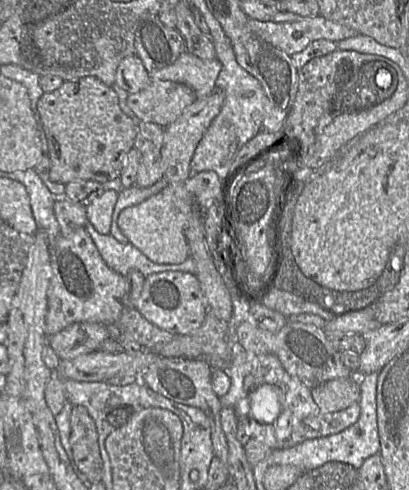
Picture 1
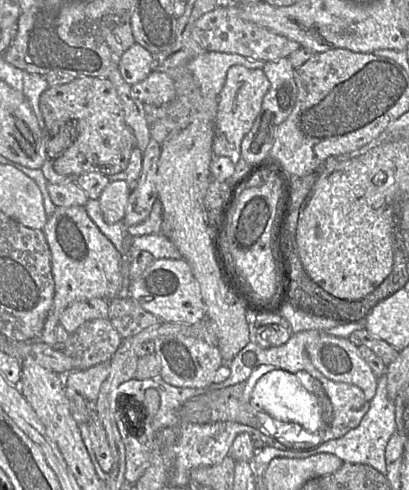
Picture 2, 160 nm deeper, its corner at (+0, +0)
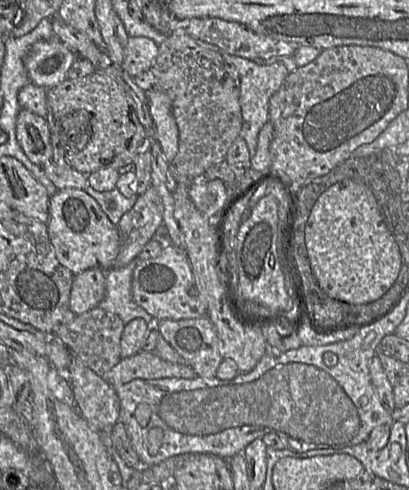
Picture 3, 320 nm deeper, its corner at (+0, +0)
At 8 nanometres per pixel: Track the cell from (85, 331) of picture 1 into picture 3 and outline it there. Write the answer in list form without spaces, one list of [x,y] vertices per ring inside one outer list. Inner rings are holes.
[[[91,268],[75,275],[68,309],[76,316],[97,308],[103,300],[106,272],[100,268]]]

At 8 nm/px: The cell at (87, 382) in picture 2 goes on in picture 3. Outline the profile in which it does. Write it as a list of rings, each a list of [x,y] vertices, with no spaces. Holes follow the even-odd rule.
[[[153,352],[139,353],[121,358],[103,377],[113,387],[119,387],[135,379],[183,378],[193,379],[197,375],[187,363],[170,363]]]

